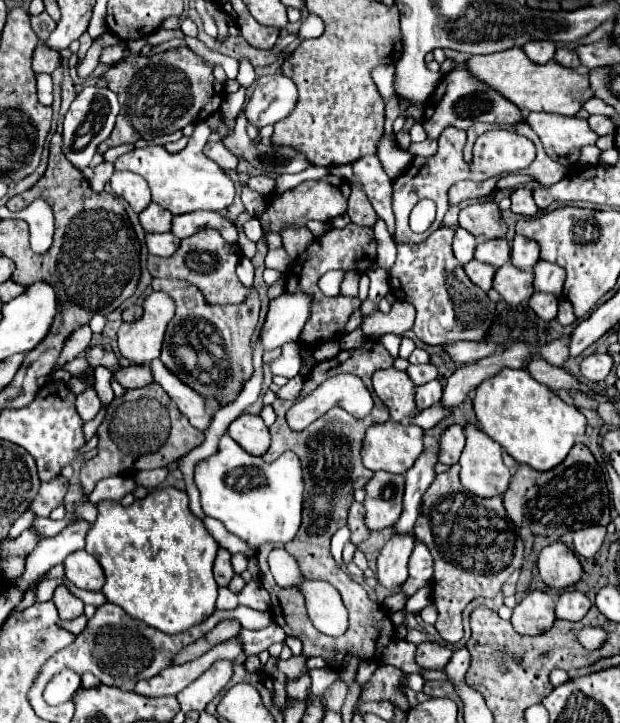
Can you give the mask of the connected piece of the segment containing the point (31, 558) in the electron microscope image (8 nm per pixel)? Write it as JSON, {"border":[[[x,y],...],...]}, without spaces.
{"border":[[[79,520],[75,524],[69,524],[53,538],[43,538],[41,544],[37,544],[37,550],[27,556],[25,570],[19,578],[7,580],[9,588],[27,590],[37,578],[47,574],[53,566],[61,564],[71,552],[81,550],[85,546],[85,534],[89,530],[89,522]]]}

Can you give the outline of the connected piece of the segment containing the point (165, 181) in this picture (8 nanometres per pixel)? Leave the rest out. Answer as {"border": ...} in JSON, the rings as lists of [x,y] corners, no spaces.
{"border":[[[201,121],[195,124],[195,130],[189,138],[189,144],[177,152],[169,154],[163,146],[145,146],[135,148],[117,158],[117,170],[129,170],[143,176],[151,188],[153,202],[169,210],[171,214],[185,214],[195,210],[213,210],[221,212],[233,204],[235,198],[235,184],[233,180],[211,160],[203,154],[203,146],[208,142],[212,130]]]}

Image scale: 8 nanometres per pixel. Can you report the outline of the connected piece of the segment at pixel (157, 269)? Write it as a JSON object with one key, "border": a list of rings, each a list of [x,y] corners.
{"border":[[[205,228],[205,230],[199,230],[197,234],[193,234],[191,238],[181,240],[177,252],[169,258],[149,254],[147,256],[147,268],[149,268],[149,274],[155,278],[179,278],[179,280],[187,280],[191,284],[197,284],[209,304],[221,304],[223,306],[223,304],[243,302],[245,294],[249,292],[239,282],[239,278],[235,274],[235,268],[237,268],[241,256],[243,254],[241,254],[239,246],[225,242],[225,238],[221,236],[219,230]]]}

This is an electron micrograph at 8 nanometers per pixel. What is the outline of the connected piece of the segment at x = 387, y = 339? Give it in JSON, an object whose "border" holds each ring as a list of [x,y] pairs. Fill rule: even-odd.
{"border":[[[385,334],[385,336],[379,336],[379,342],[389,350],[389,354],[391,354],[391,356],[397,356],[397,352],[399,352],[399,342],[401,342],[401,338],[399,338],[399,336]]]}

